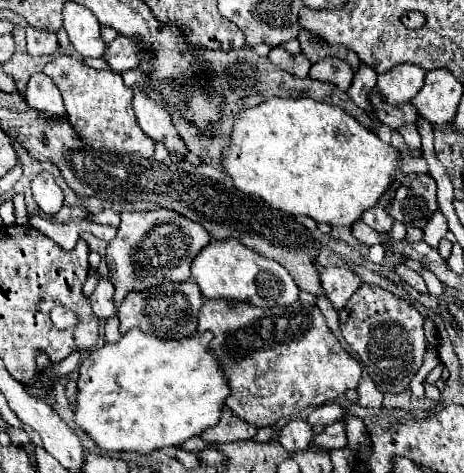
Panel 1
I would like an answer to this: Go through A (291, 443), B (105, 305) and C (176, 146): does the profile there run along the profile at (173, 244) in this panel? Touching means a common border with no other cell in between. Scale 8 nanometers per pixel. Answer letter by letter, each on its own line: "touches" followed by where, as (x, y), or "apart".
A: apart
B: touches (113, 292)
C: apart

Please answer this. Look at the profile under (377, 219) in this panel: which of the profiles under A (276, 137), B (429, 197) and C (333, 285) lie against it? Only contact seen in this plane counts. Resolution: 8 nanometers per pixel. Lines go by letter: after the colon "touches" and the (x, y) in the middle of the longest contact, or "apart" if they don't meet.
A: touches (380, 202)
B: touches (388, 204)
C: apart

